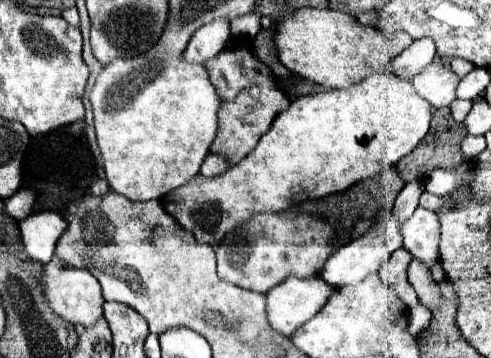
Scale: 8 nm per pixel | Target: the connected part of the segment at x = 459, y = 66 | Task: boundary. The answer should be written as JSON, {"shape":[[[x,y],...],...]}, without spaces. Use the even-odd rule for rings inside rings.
{"shape":[[[454,59],[454,61],[452,61],[452,71],[454,71],[456,77],[460,77],[460,79],[464,79],[472,69],[474,69],[474,65],[468,63],[468,61],[464,61],[464,59]]]}

